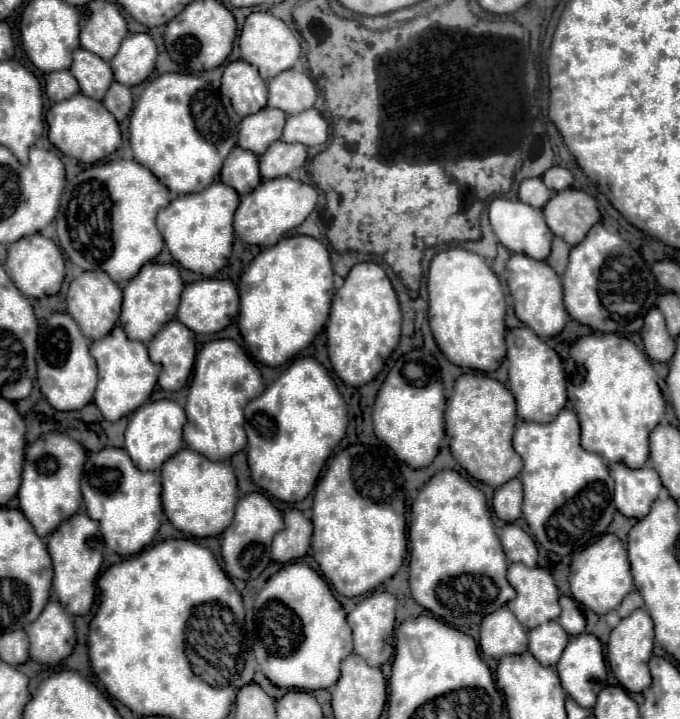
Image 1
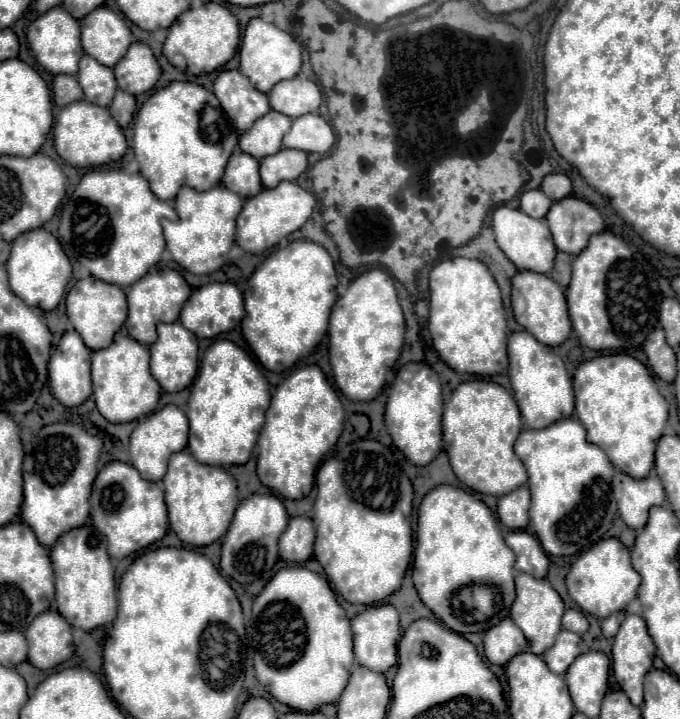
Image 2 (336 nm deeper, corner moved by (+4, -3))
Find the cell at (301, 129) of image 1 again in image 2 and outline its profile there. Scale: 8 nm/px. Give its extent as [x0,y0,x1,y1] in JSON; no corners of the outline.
[284,113,334,153]

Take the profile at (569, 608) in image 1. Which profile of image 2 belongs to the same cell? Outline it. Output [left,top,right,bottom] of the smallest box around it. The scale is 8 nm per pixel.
[562,609,588,633]

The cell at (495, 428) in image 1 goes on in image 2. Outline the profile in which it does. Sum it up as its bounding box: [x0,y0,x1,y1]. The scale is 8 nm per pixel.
[444,381,526,495]

